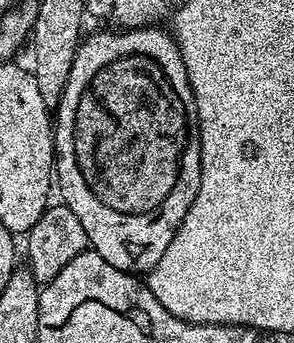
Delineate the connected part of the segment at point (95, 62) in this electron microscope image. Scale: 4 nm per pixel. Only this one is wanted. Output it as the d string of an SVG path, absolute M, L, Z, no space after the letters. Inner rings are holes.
M145 27L145 28L142 28L142 29L124 29L124 30L123 30L123 31L116 31L116 32L120 32L120 33L92 33L92 34L90 34L90 35L89 35L89 33L88 33L88 34L87 34L87 37L86 37L86 39L84 39L84 40L81 40L81 42L80 42L80 44L79 44L79 45L78 45L78 47L77 47L77 53L76 53L76 54L75 54L75 55L74 55L74 61L73 61L73 69L72 69L72 70L71 70L71 71L70 71L70 77L69 77L69 79L68 79L68 80L67 80L67 82L66 82L66 87L65 87L65 91L63 91L63 92L62 92L62 97L61 97L61 101L60 101L60 103L59 103L59 105L57 105L57 106L56 106L56 108L55 108L55 109L54 109L54 144L55 144L55 146L56 146L56 156L55 156L55 158L54 158L54 181L55 181L55 184L56 184L56 185L57 185L57 186L58 186L58 193L59 193L59 189L60 189L60 197L59 197L59 200L60 200L60 201L61 201L61 202L62 202L62 204L64 204L64 205L65 205L65 206L66 206L66 207L70 207L70 211L74 211L74 215L78 215L78 220L79 220L79 221L81 221L81 222L82 222L82 228L83 228L83 229L84 229L84 230L85 230L85 231L86 231L86 239L87 239L87 240L88 240L88 244L89 244L89 246L90 246L90 248L92 248L92 250L94 250L94 252L95 252L95 253L97 253L97 254L98 254L98 255L102 255L102 259L106 259L106 263L110 263L110 267L118 267L118 268L119 268L119 269L121 269L121 270L122 270L122 271L126 271L126 272L127 272L127 273L130 273L130 274L133 274L133 275L144 275L144 274L147 274L147 272L148 272L148 270L149 270L149 269L153 269L153 267L154 267L154 266L156 266L156 264L157 264L157 263L158 263L158 259L162 259L162 255L163 255L163 253L165 253L165 252L166 252L166 247L170 247L170 239L174 239L174 235L175 235L175 234L176 234L176 232L177 232L177 231L178 231L178 227L179 227L179 226L180 226L180 224L181 224L181 223L182 223L182 219L186 219L186 211L190 211L190 203L194 203L194 195L198 195L198 187L199 187L199 186L200 186L200 180L201 180L201 179L202 179L202 151L201 151L201 150L200 150L200 120L199 120L199 119L198 119L198 111L197 111L197 110L196 110L196 104L195 104L195 103L194 103L194 91L193 91L193 90L192 90L192 88L191 88L191 87L190 87L190 79L189 79L189 78L188 78L188 76L187 76L187 75L186 75L186 63L182 63L182 55L181 55L181 54L180 54L180 52L179 52L179 51L178 51L178 47L177 47L177 46L176 46L176 40L175 40L175 39L174 39L174 38L172 38L172 35L171 35L171 32L169 32L169 30L168 30L168 29L167 29L167 28L164 28L164 27Z

